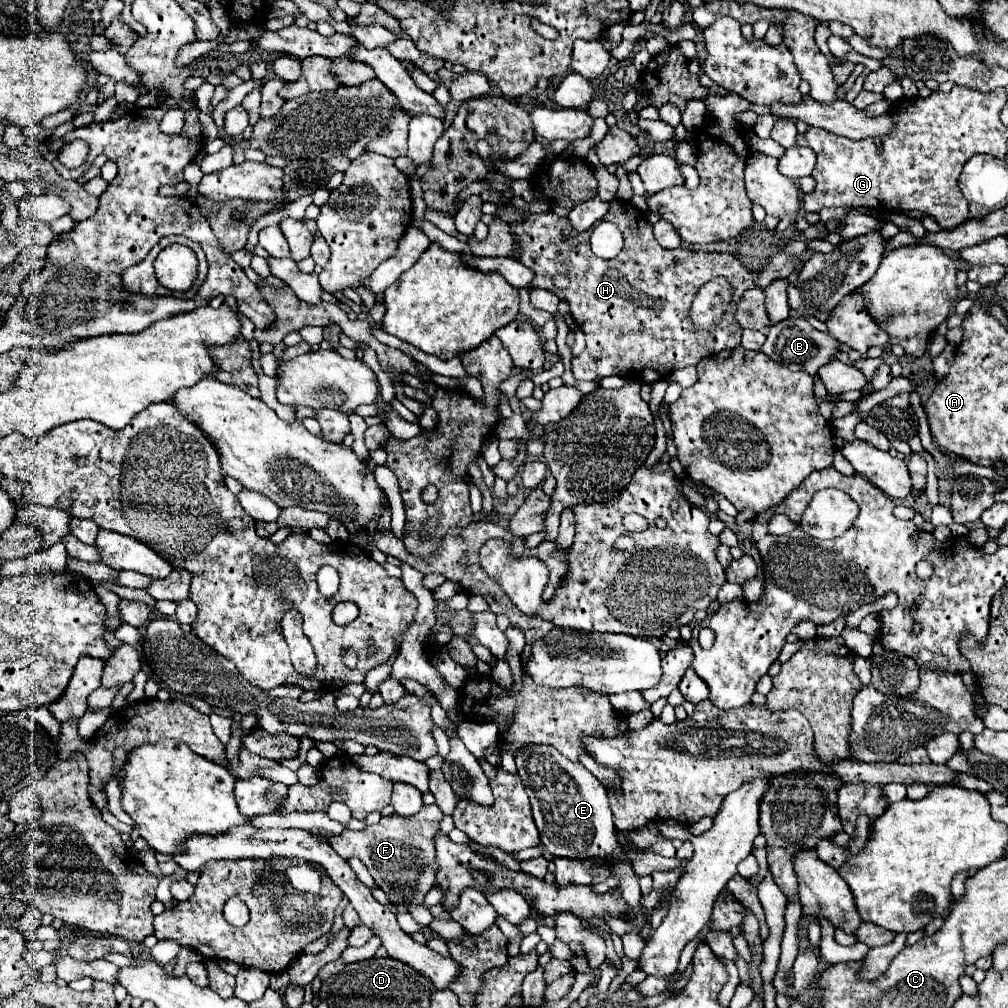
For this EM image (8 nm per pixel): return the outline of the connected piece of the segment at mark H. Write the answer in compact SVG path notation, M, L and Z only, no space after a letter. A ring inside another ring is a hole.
M632 207L628 217L632 219L630 233L624 233L626 245L618 257L604 261L590 251L590 231L582 235L574 235L566 217L558 217L552 211L546 213L528 213L524 223L512 223L512 233L520 241L520 263L536 271L536 279L532 287L548 289L556 293L560 299L570 303L570 313L582 333L586 335L586 347L578 357L572 357L572 373L578 381L598 381L610 375L620 375L628 381L636 383L654 383L666 379L672 371L682 369L686 365L696 365L704 357L712 357L722 349L734 349L740 345L742 329L734 321L734 315L716 323L716 333L708 333L706 329L692 327L688 319L688 311L692 307L692 299L696 291L712 281L714 277L724 277L732 283L734 299L740 299L746 289L754 287L754 275L732 255L718 251L694 251L686 247L678 247L674 251L662 249L652 235L652 225L646 219L646 213ZM554 275L566 275L570 279L570 287L558 291L552 283Z

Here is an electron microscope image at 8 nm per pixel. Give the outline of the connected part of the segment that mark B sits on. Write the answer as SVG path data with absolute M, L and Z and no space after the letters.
M790 317L772 325L764 345L760 347L760 353L768 355L772 361L788 367L790 371L806 371L808 375L816 375L816 371L822 365L826 365L836 351L838 351L838 341L832 335L816 331L814 327L810 327L806 319L790 319Z

